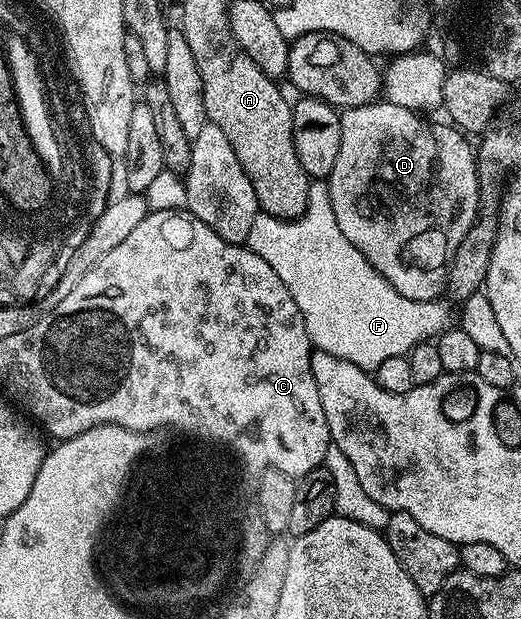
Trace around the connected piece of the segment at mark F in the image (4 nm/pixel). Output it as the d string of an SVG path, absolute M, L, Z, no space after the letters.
M321 181L310 182L307 209L297 219L276 219L270 215L259 213L255 221L251 221L251 233L247 240L250 251L254 251L275 273L279 273L279 281L287 285L287 293L291 293L295 305L299 305L299 313L303 313L303 321L307 325L309 342L318 351L326 351L343 361L351 361L363 370L373 373L380 363L390 357L408 354L410 348L417 343L436 338L451 323L449 309L436 299L431 302L417 302L403 297L398 290L374 267L339 229L339 221L335 221L335 209L331 209L331 197L328 186Z

